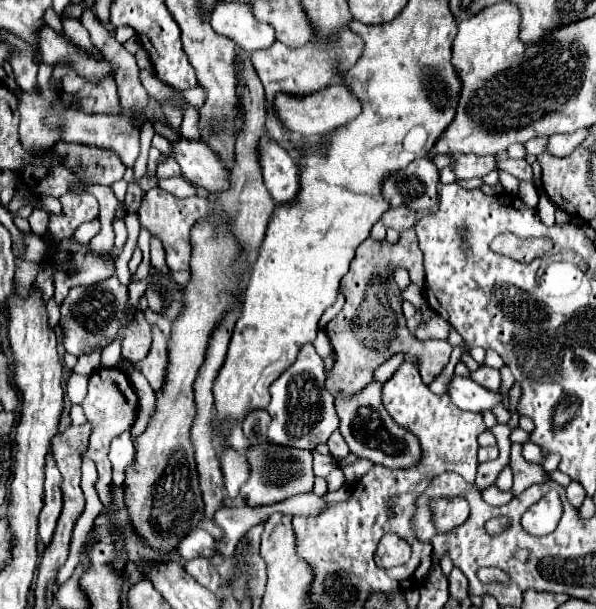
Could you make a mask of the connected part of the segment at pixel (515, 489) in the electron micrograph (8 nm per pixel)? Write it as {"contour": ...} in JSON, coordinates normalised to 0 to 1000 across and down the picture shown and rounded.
{"contour":[[[861,727],[857,731],[857,760],[854,764],[861,770],[861,800],[857,800],[861,816],[867,816],[878,803],[884,803],[884,796],[924,790],[921,787],[921,777],[908,764],[888,764],[878,754],[874,731],[871,727]]]}

